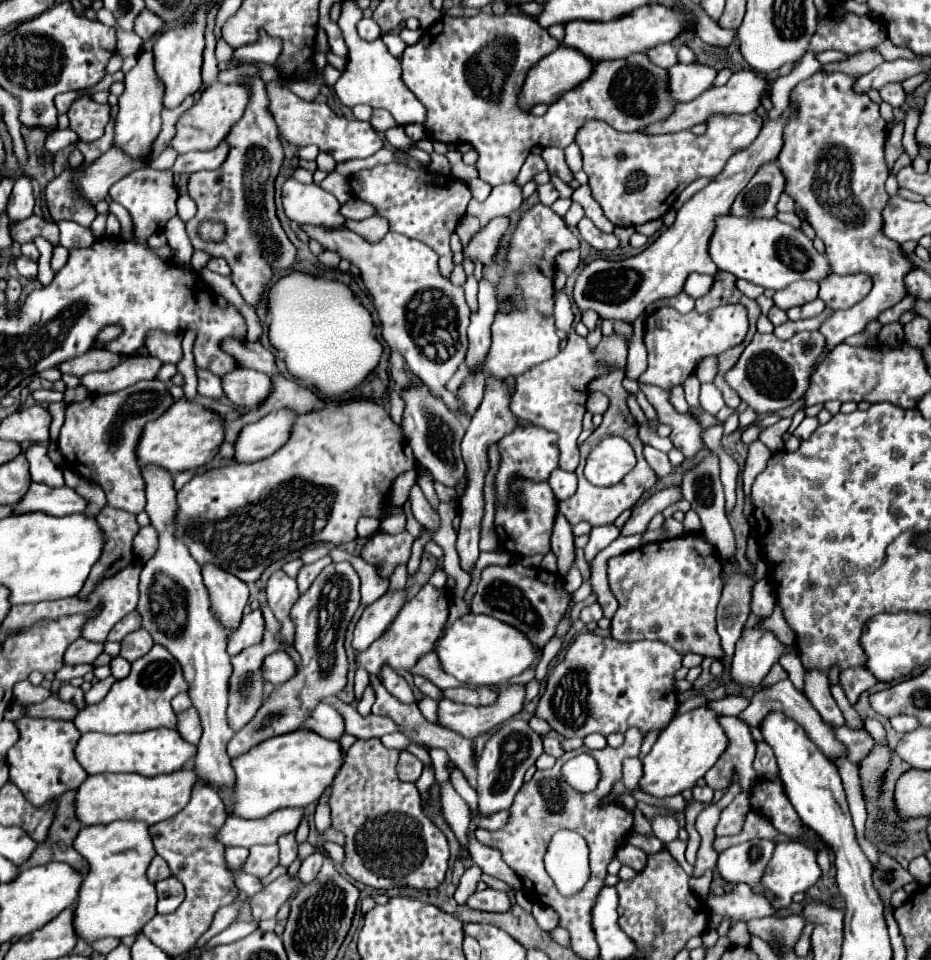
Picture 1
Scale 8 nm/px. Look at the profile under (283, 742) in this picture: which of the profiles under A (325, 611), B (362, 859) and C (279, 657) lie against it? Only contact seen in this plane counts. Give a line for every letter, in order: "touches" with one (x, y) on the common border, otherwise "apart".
A: touches (266, 739)
B: touches (339, 769)
C: apart

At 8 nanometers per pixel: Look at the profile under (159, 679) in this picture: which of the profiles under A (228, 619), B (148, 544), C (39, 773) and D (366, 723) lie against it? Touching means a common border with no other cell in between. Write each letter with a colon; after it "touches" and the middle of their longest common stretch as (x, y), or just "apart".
A: apart
B: apart
C: touches (76, 727)
D: apart

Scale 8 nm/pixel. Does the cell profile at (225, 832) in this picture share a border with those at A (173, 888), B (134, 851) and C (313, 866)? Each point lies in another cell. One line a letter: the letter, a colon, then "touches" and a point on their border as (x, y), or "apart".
A: apart
B: apart
C: apart

